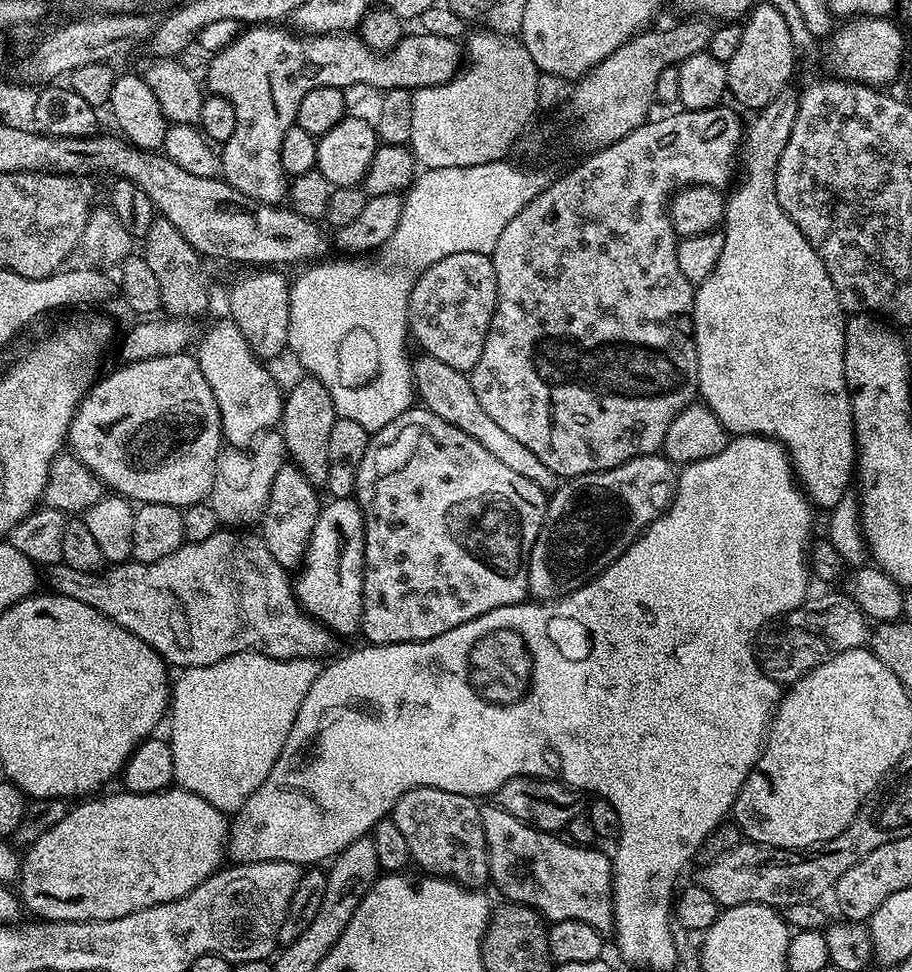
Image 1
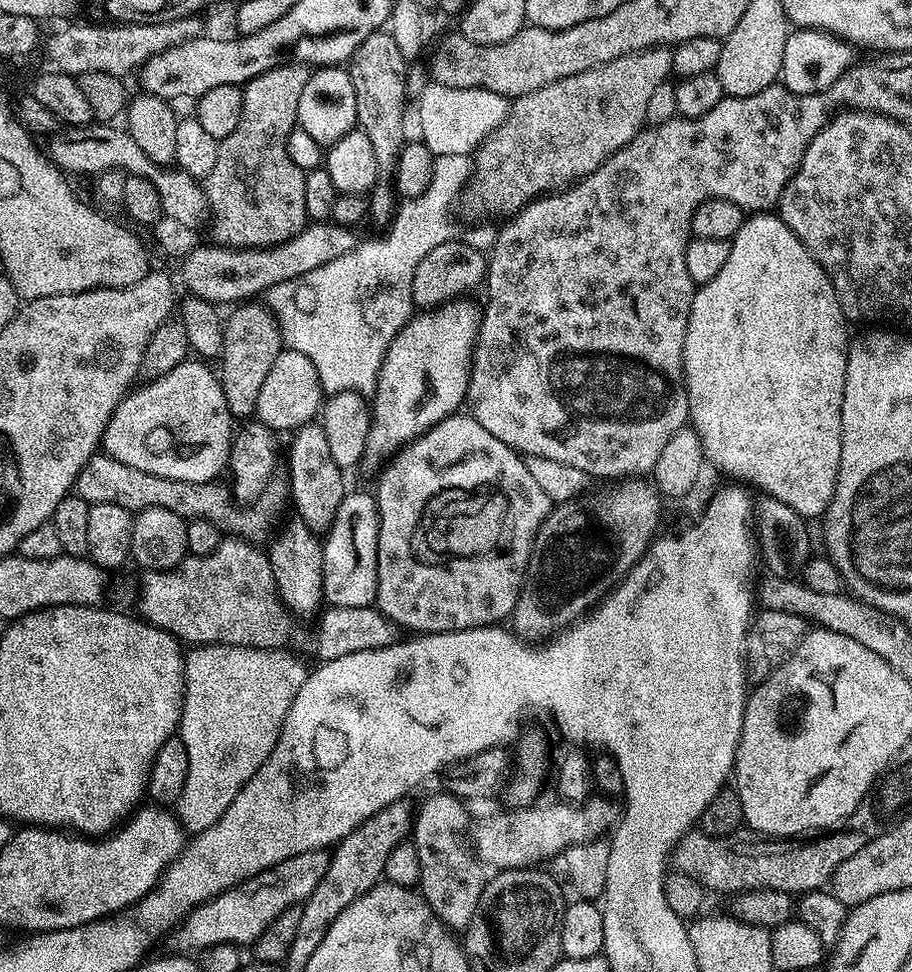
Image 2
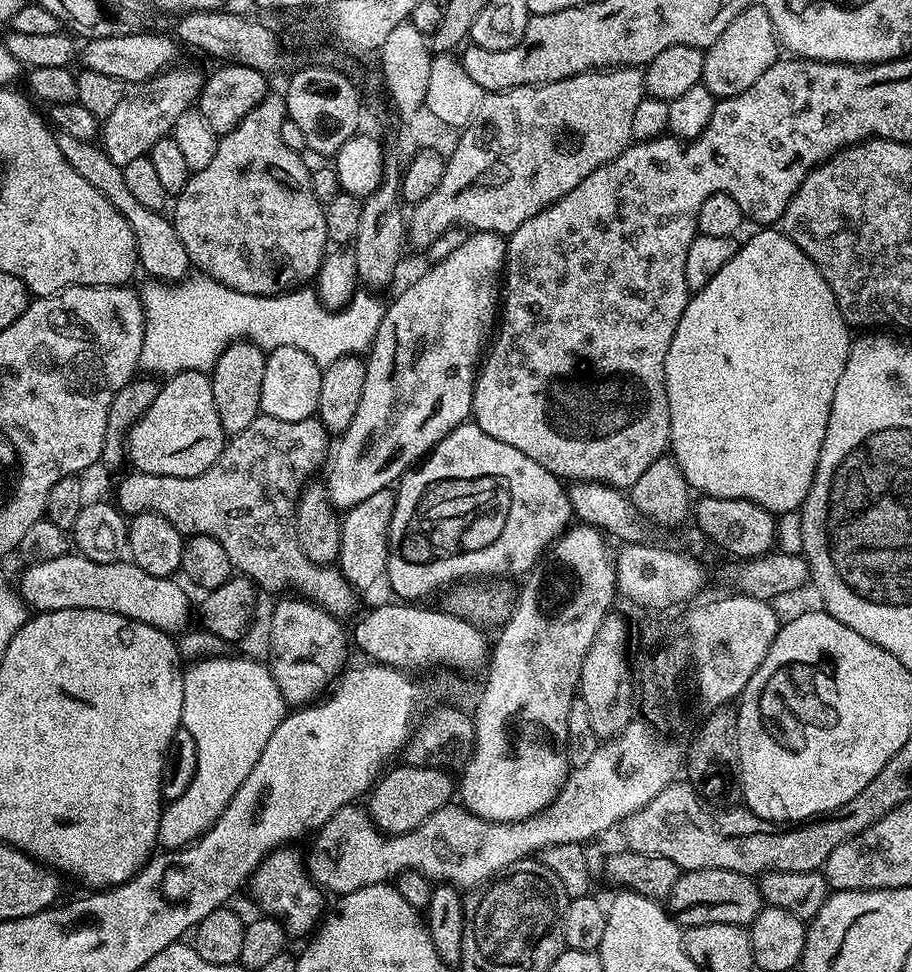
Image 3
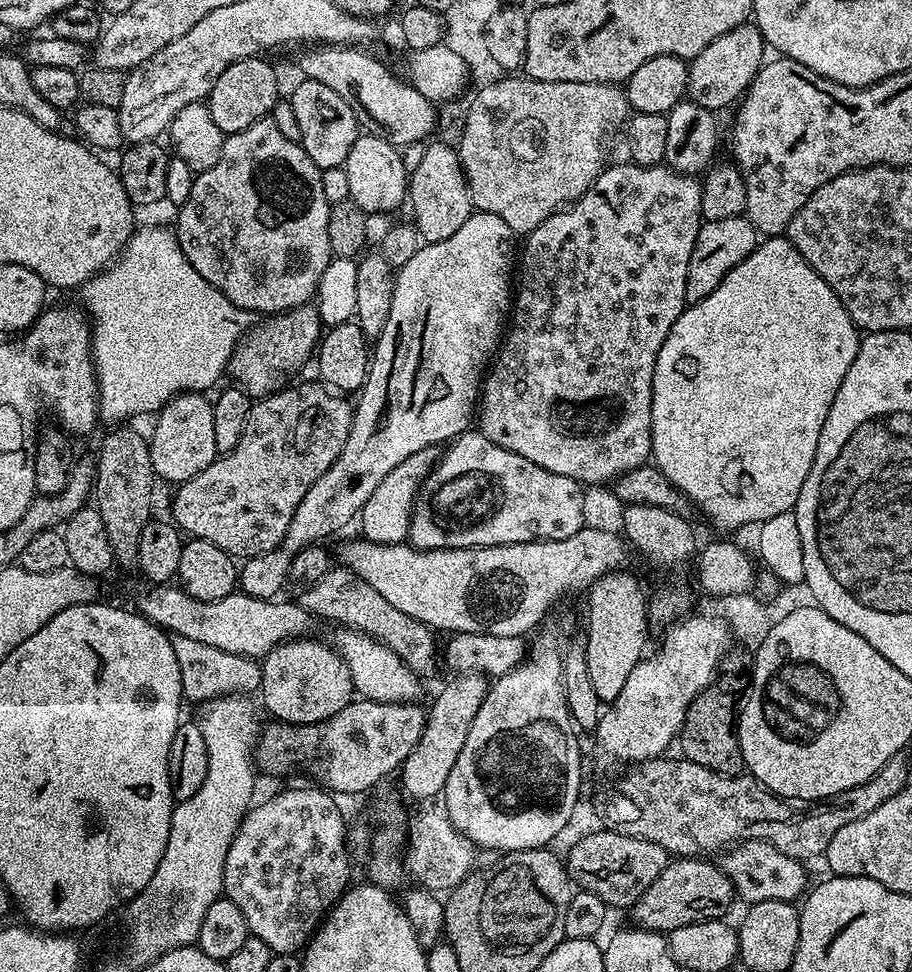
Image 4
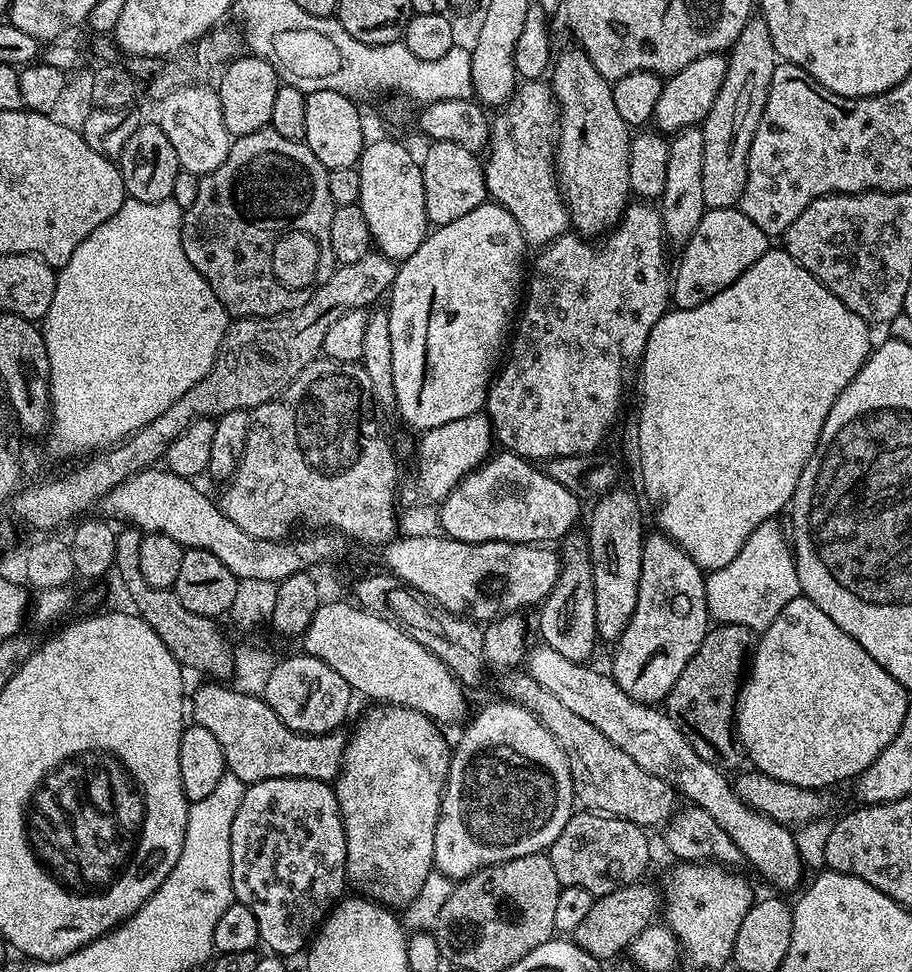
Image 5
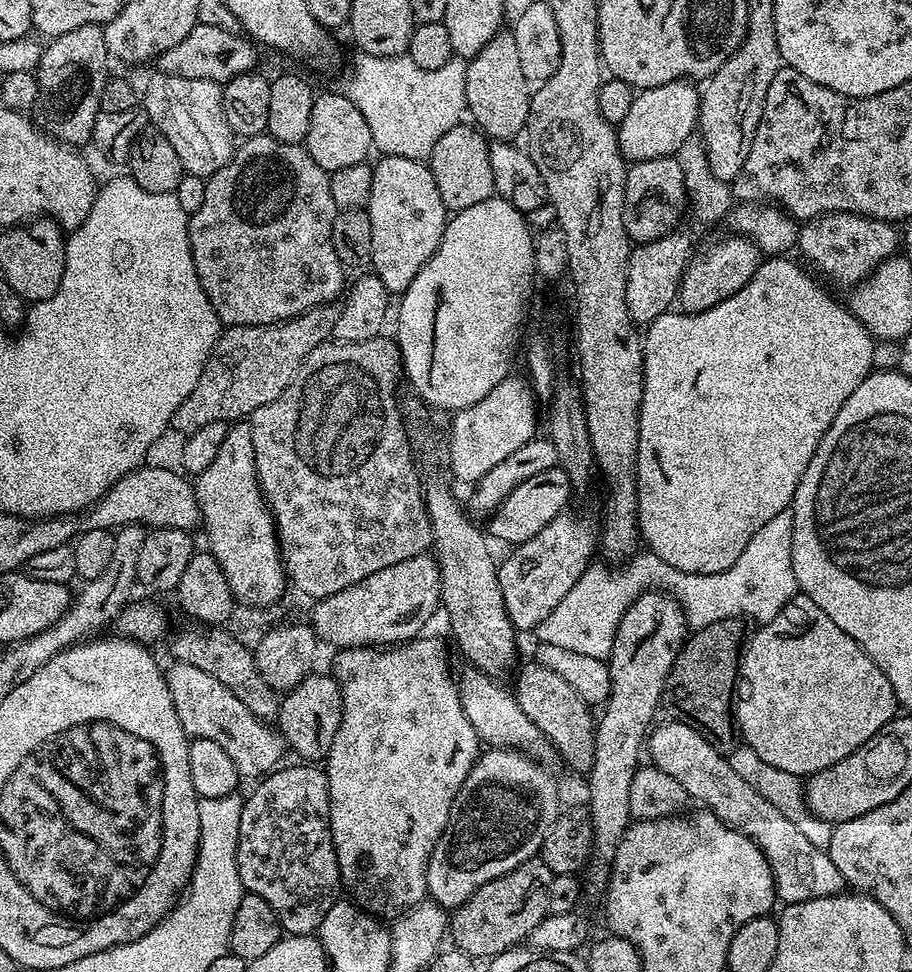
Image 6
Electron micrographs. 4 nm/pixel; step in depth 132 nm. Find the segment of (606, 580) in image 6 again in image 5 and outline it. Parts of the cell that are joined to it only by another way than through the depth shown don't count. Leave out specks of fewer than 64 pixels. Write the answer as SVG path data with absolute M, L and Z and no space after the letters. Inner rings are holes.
M779 519L767 520L746 538L746 546L738 550L738 558L705 575L708 614L722 624L741 624L753 630L763 630L782 614L786 602L801 595L793 545L780 529ZM785 536L785 537L784 537Z

